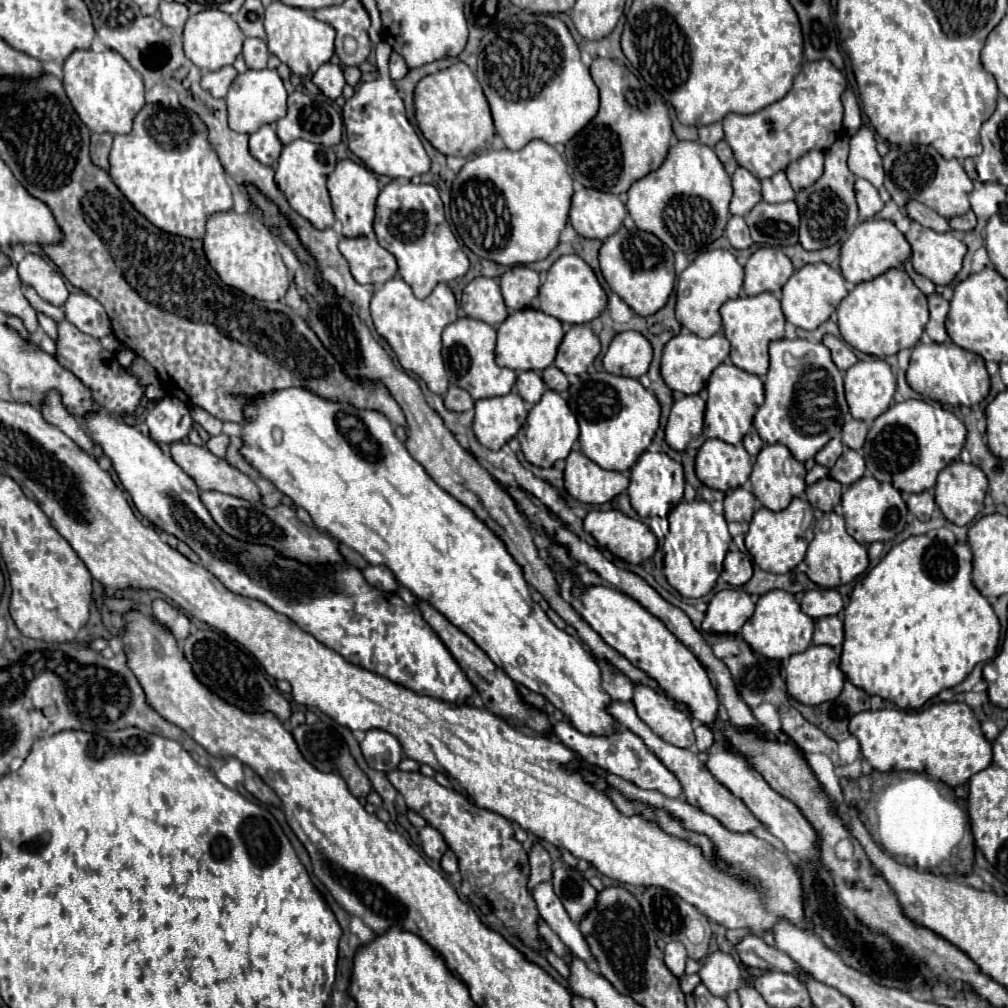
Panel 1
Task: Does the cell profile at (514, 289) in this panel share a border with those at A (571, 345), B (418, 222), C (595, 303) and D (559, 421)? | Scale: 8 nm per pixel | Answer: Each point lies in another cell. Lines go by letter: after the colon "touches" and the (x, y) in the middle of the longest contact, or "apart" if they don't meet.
A: apart
B: apart
C: touches (539, 286)
D: apart

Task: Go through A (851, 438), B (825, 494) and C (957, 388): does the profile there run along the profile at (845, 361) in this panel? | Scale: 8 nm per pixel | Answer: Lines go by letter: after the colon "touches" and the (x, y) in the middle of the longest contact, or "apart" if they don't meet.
A: apart
B: apart
C: apart

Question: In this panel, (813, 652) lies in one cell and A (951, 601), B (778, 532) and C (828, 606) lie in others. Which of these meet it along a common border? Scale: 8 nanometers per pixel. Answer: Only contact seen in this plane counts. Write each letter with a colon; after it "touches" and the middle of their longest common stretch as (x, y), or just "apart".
A: touches (839, 665)
B: apart
C: apart

